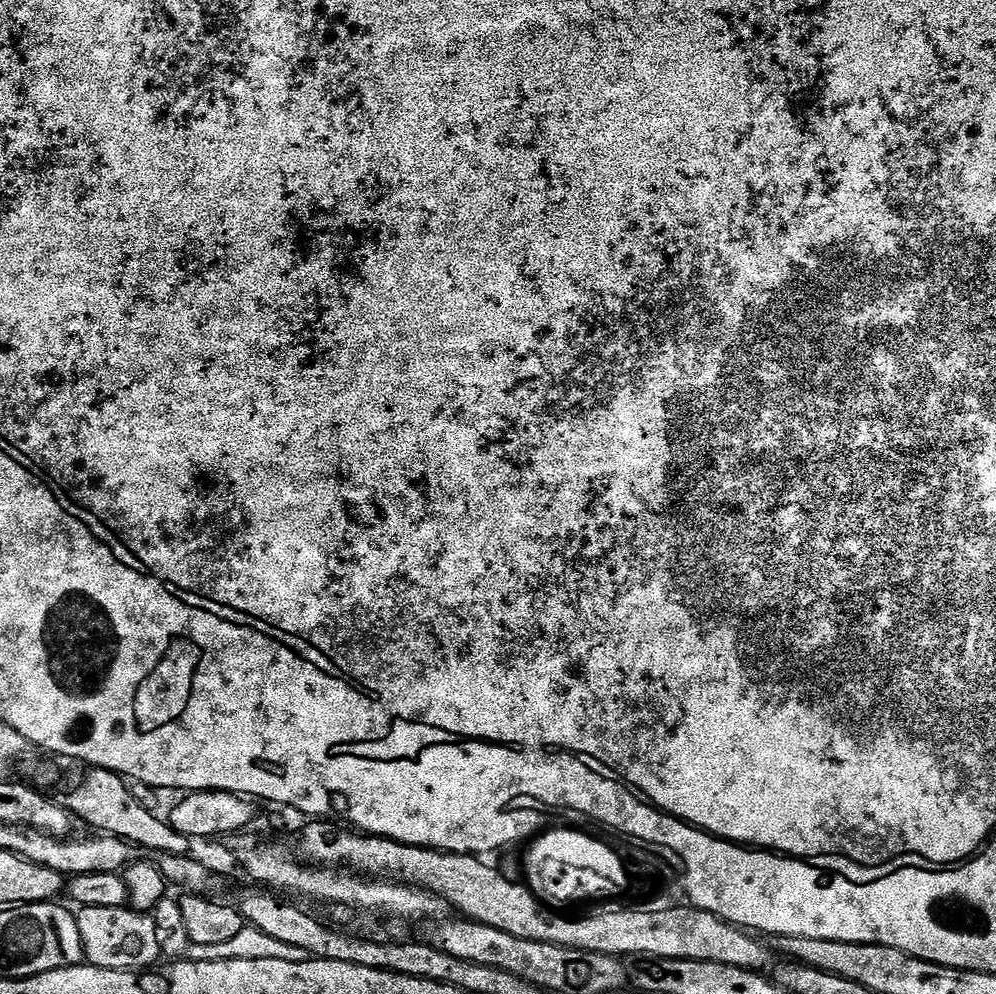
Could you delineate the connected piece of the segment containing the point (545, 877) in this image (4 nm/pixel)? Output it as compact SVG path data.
M558 830L558 834L549 834L547 839L538 839L532 847L532 857L525 860L522 870L526 887L545 906L572 904L579 896L602 897L605 890L614 893L624 888L624 874L616 857L598 845L594 837L571 833L570 830Z

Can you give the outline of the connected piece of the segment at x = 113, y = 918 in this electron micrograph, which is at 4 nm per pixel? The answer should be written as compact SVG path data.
M94 906L80 908L75 913L75 918L78 934L82 934L85 961L95 968L109 968L119 972L148 970L160 956L160 932L149 913L135 912L131 906Z

